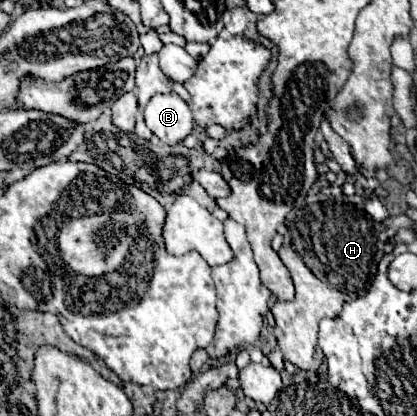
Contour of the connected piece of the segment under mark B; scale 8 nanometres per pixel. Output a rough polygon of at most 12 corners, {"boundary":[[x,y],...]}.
{"boundary":[[157,94],[145,124],[163,144],[193,130],[193,114],[177,94]]}

